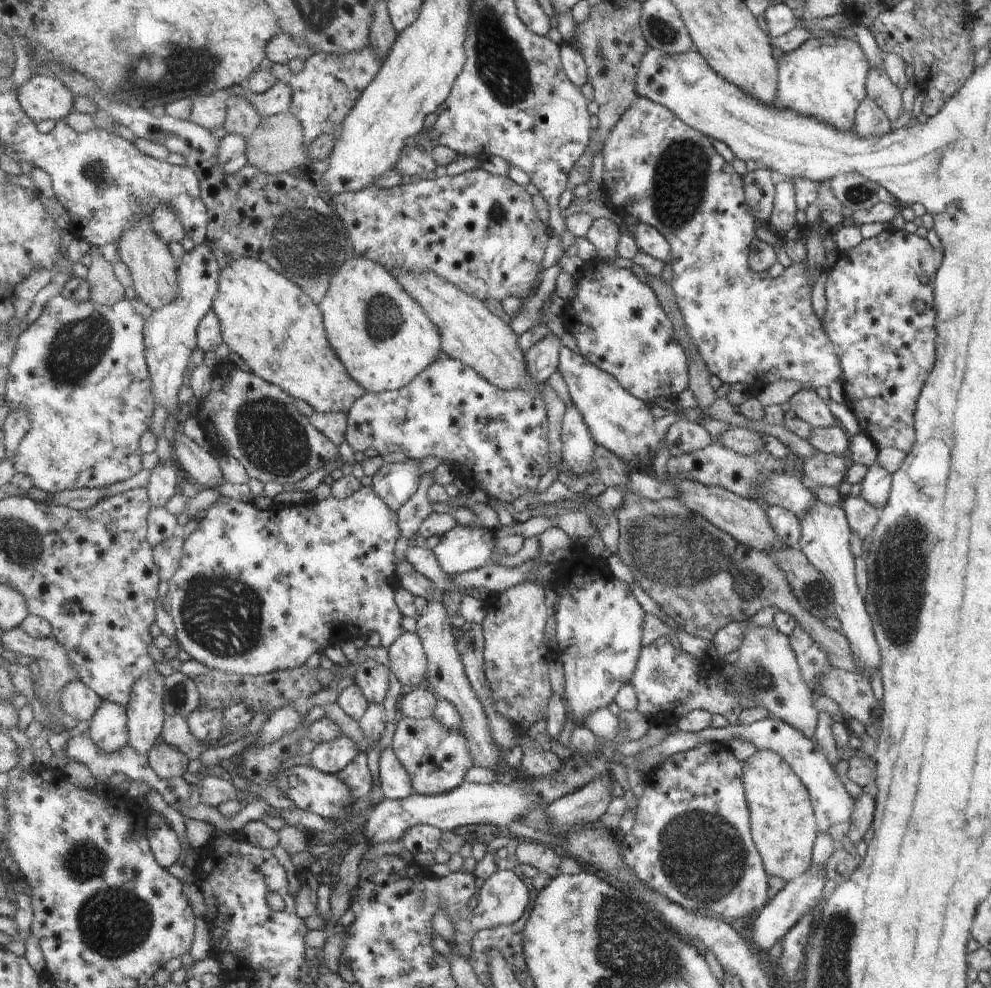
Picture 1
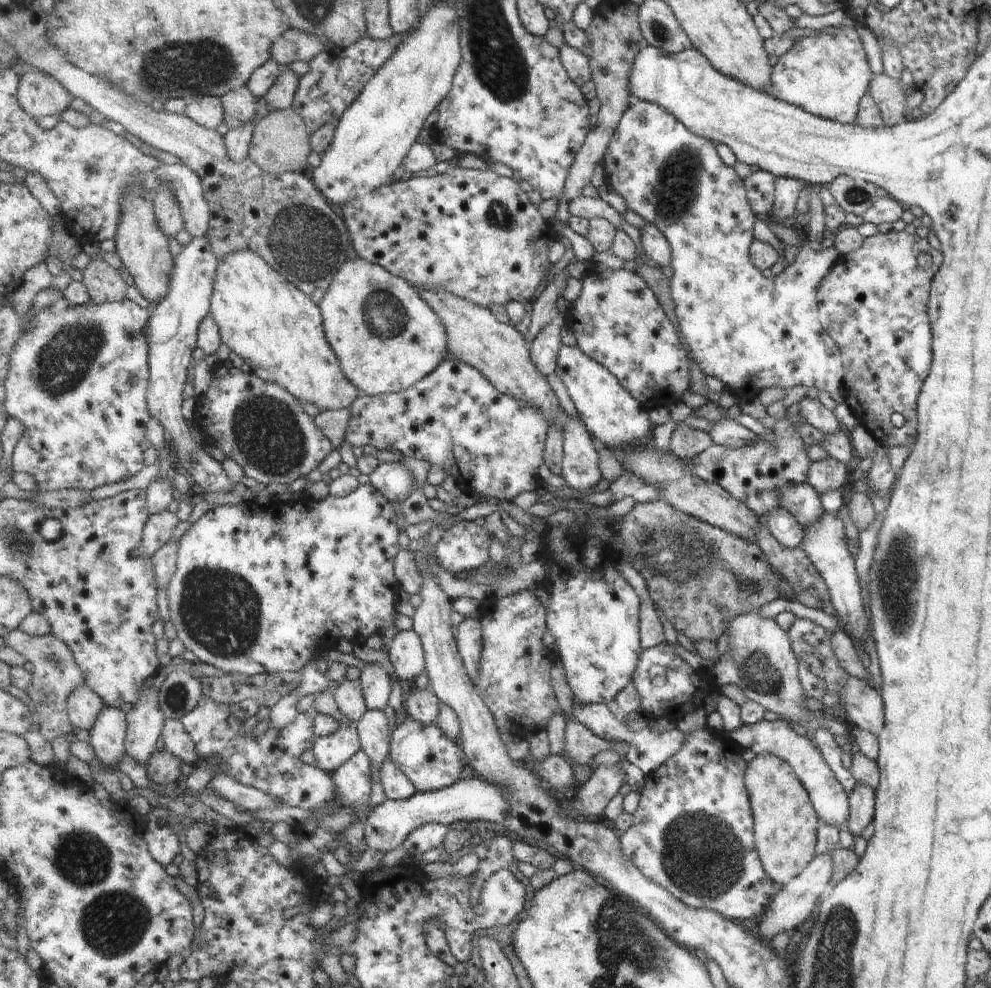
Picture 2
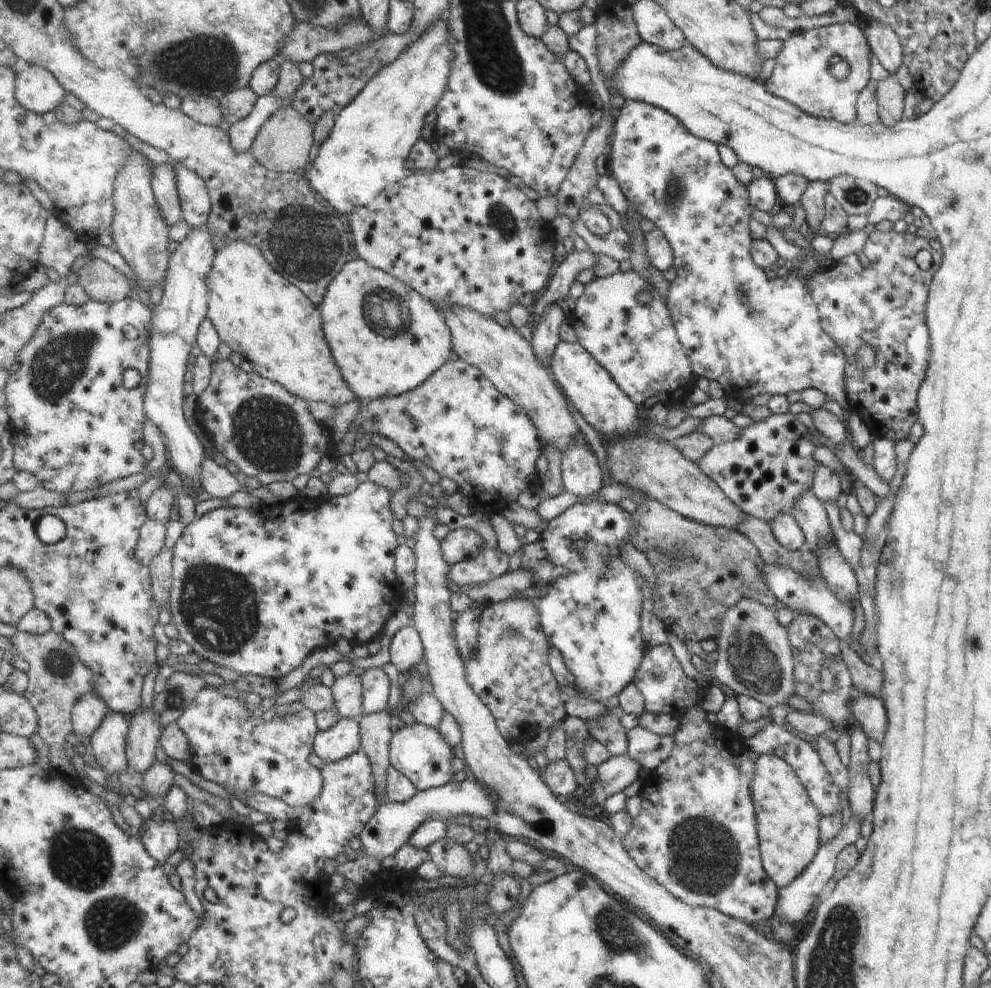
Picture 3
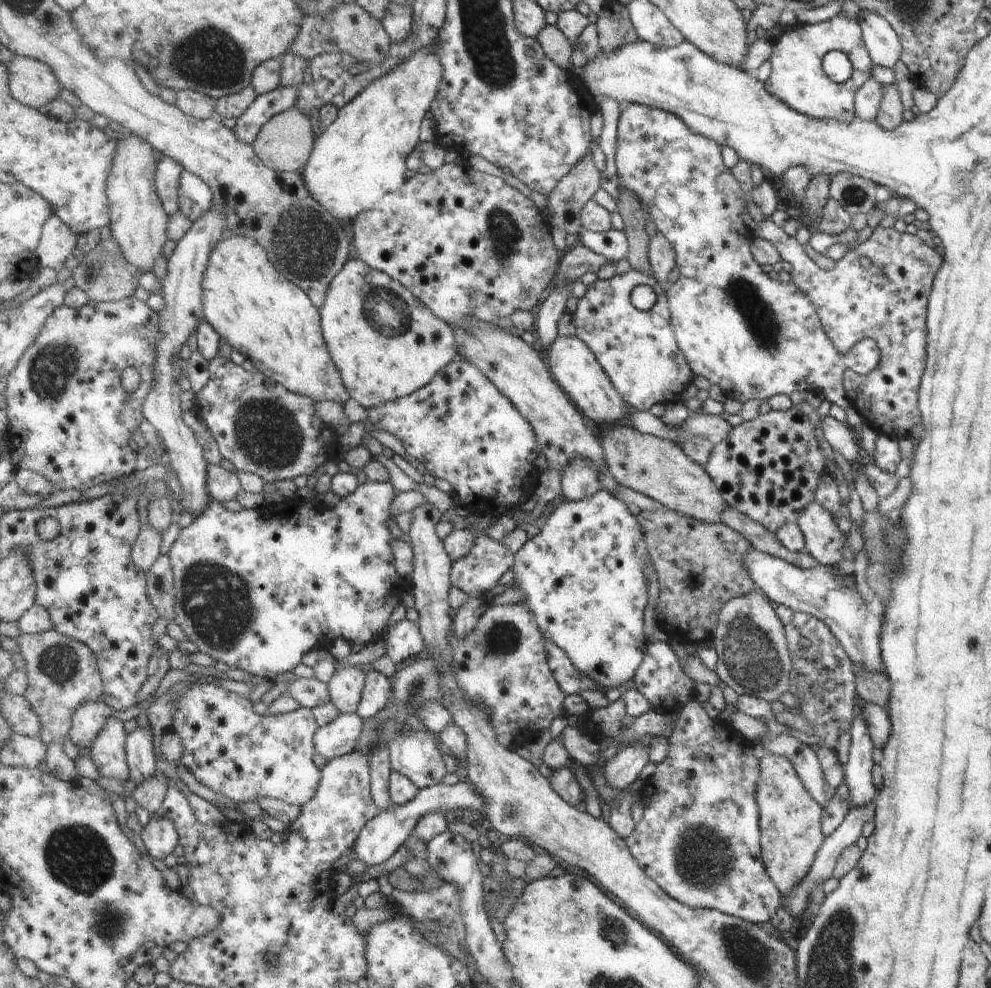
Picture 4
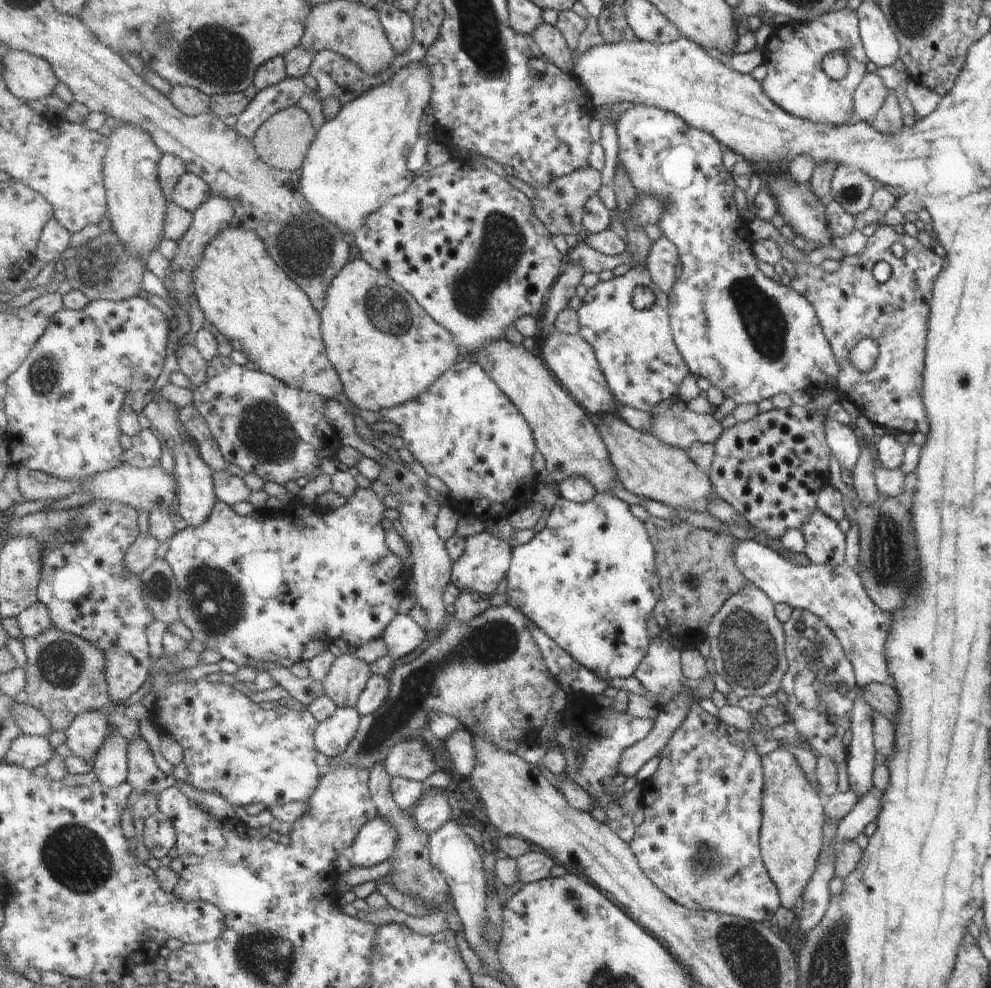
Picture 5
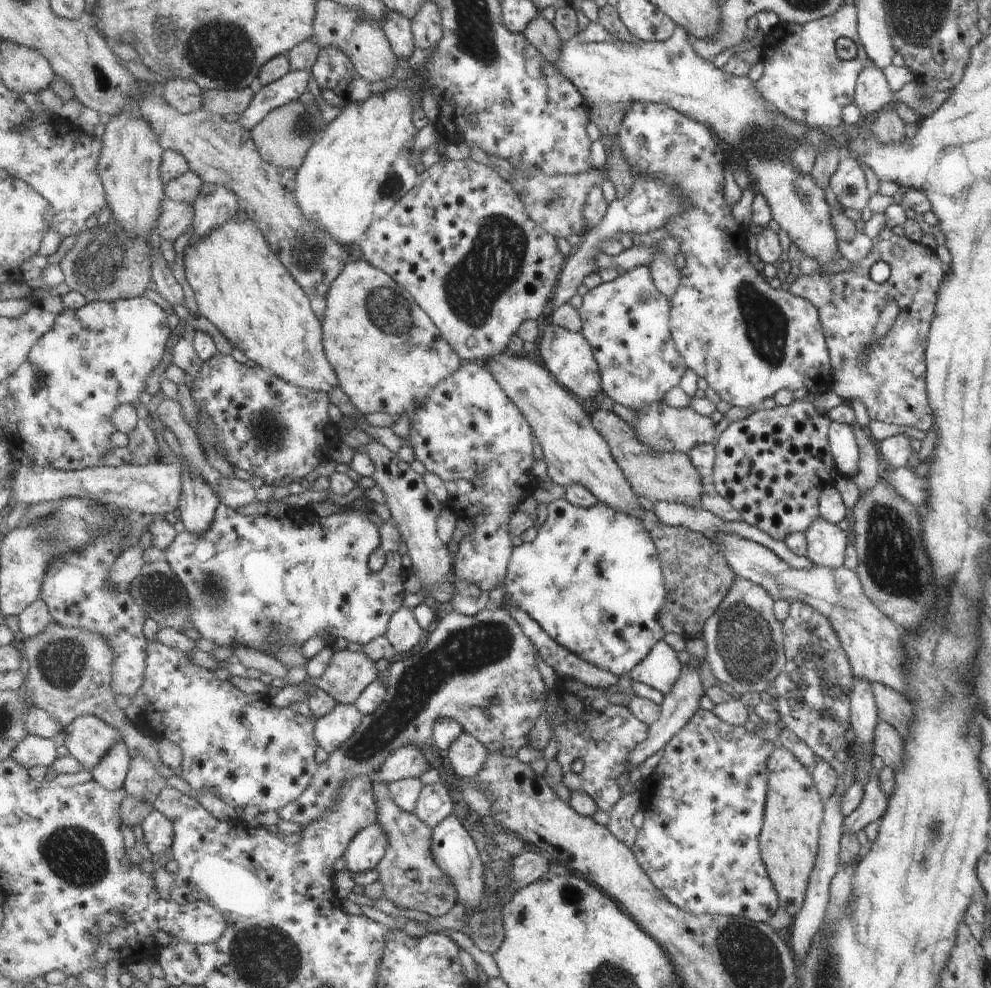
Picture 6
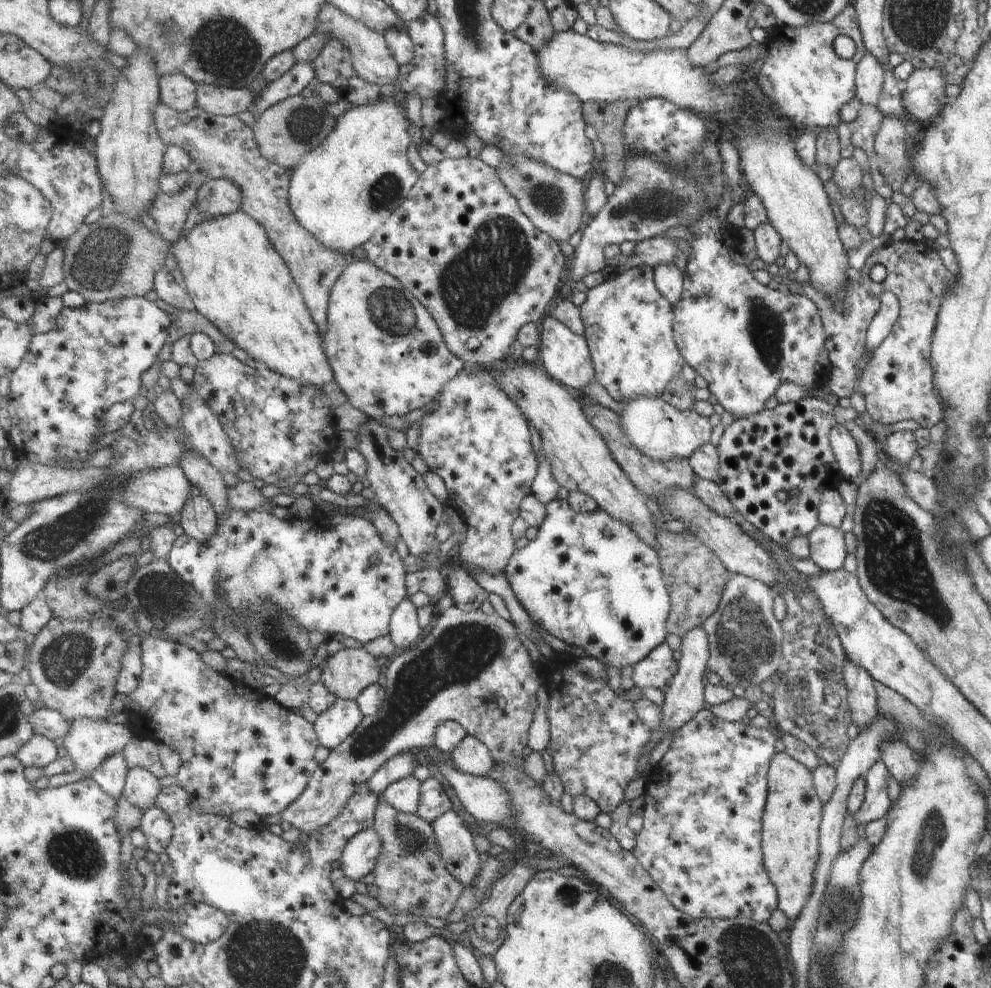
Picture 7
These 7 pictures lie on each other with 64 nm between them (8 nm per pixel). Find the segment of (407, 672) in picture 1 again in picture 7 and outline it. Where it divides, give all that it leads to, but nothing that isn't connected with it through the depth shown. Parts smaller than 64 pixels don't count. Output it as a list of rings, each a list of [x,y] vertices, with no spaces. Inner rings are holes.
[[[411,600],[403,601],[395,609],[390,620],[390,634],[399,651],[406,650],[416,644],[423,634],[423,628],[419,626],[417,608]]]

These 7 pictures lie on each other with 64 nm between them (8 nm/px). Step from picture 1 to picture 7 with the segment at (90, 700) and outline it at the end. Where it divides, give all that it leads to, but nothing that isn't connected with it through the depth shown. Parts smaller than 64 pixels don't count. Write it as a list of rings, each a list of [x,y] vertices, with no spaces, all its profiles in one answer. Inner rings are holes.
[[[79,717],[72,722],[63,745],[77,772],[89,776],[116,752],[123,751],[133,738],[127,724],[111,724],[101,719]]]

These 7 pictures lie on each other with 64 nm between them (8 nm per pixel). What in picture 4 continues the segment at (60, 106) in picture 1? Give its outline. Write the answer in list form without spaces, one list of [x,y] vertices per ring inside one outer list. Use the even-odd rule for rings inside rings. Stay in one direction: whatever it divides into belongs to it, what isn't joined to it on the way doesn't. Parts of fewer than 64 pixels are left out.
[[[17,56],[7,66],[10,68],[10,89],[19,102],[36,109],[59,98],[63,86],[48,64]]]

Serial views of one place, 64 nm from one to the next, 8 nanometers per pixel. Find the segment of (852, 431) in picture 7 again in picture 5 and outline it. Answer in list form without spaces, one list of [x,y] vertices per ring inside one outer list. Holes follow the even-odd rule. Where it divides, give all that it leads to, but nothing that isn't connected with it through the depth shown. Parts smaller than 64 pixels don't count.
[[[861,444],[858,459],[850,472],[856,498],[864,505],[873,504],[878,499],[878,492],[872,475],[875,464],[873,448]]]

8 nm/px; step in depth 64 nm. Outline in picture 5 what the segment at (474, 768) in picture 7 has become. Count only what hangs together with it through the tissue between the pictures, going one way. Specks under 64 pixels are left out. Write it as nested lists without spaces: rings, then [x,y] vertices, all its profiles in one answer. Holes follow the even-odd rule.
[[[465,727],[455,731],[444,740],[454,771],[459,772],[462,778],[469,779],[476,763],[476,748],[471,732]]]

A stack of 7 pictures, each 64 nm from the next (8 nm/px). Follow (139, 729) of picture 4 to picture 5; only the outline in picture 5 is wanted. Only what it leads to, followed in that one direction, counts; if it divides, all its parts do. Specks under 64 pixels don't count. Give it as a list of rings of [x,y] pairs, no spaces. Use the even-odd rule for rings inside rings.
[[[142,737],[130,742],[128,755],[130,771],[127,781],[135,791],[160,794],[169,787],[179,786],[173,775],[165,775],[159,770],[149,744]]]

